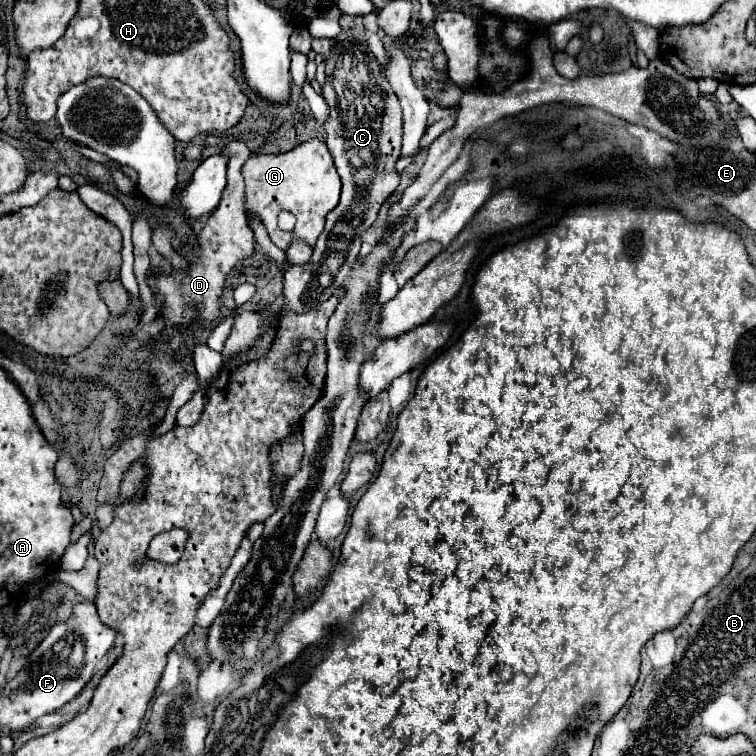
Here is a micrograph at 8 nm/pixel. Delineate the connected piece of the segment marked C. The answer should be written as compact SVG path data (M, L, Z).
M362 27L340 31L336 39L338 45L326 61L326 85L322 87L322 95L330 105L326 145L342 179L340 203L328 213L324 231L314 245L310 261L300 267L288 263L286 253L268 239L268 233L260 223L250 223L254 239L264 255L282 267L284 311L312 311L326 299L326 293L334 293L344 283L344 277L360 251L360 231L368 229L376 221L378 209L398 187L398 173L394 171L402 145L402 107L398 97L386 75L380 71L376 57L368 51L368 39Z

